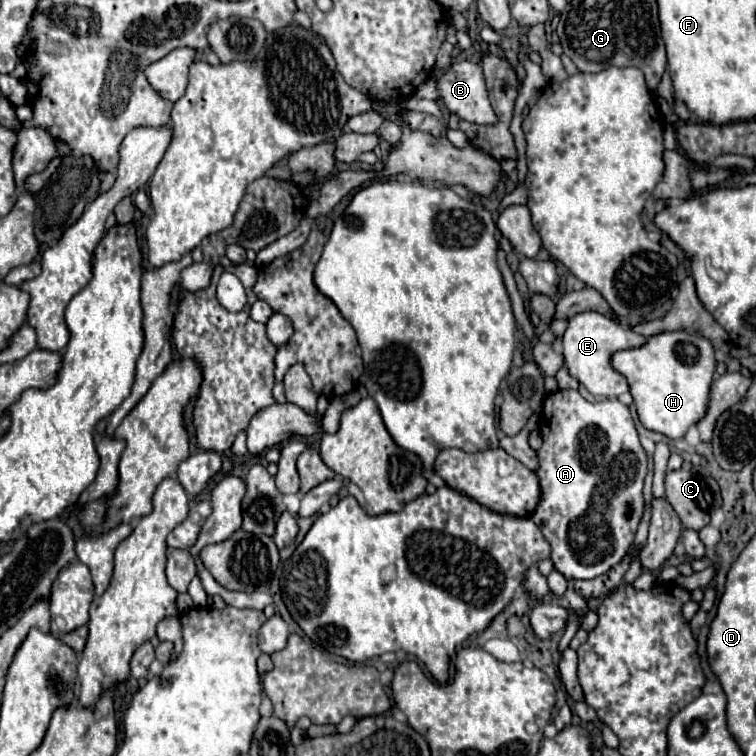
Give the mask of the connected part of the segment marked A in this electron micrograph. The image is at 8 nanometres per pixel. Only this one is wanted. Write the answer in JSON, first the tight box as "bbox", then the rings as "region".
{"bbox":[529,389,647,581],"region":[[[559,389],[553,395],[547,397],[545,405],[543,405],[543,423],[541,423],[541,435],[543,435],[543,445],[537,451],[537,459],[539,459],[539,467],[535,469],[535,475],[539,479],[539,487],[541,487],[541,499],[537,503],[537,509],[529,515],[529,519],[533,523],[537,523],[537,527],[541,529],[541,533],[545,535],[547,543],[551,545],[551,561],[553,567],[569,581],[573,579],[593,579],[597,575],[603,575],[605,571],[609,571],[613,565],[617,565],[625,553],[629,551],[637,525],[641,521],[643,515],[643,479],[647,475],[647,457],[645,457],[645,449],[639,443],[629,407],[623,405],[619,399],[603,399],[603,401],[587,401],[579,395],[577,389]]]}

